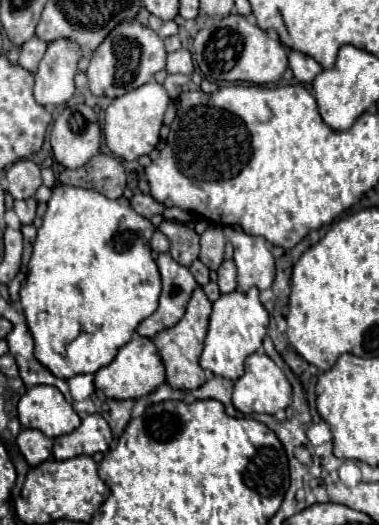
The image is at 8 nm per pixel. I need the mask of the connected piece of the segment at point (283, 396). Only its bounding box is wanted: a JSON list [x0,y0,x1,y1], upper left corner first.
[232,352,292,414]

